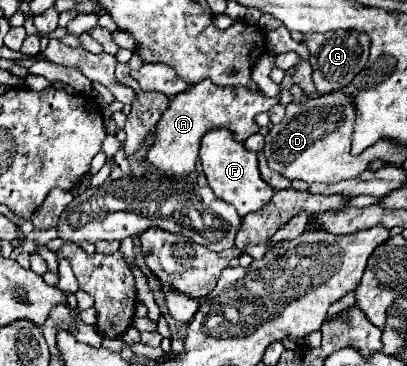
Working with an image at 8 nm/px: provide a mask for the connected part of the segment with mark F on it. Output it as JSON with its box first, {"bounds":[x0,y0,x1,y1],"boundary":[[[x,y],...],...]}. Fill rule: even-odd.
{"bounds":[200,129,274,217],"boundary":[[[212,129],[210,133],[206,133],[202,137],[200,163],[202,163],[202,171],[208,179],[208,185],[212,187],[214,195],[218,199],[234,205],[236,211],[240,213],[240,217],[262,209],[274,195],[274,189],[268,183],[264,183],[264,179],[260,177],[256,153],[246,151],[244,145],[234,141],[232,133],[226,129]]]}

